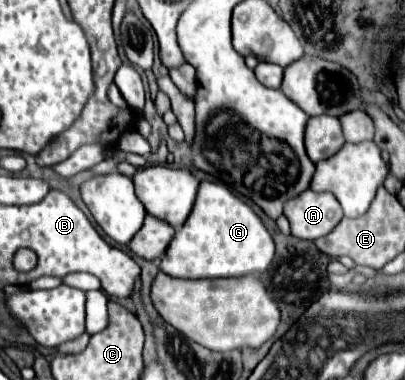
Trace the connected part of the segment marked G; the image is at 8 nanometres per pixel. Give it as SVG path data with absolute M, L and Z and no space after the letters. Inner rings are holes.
M203 180L187 222L175 232L167 246L167 262L161 270L175 278L227 278L267 270L275 244L259 216L220 180Z

